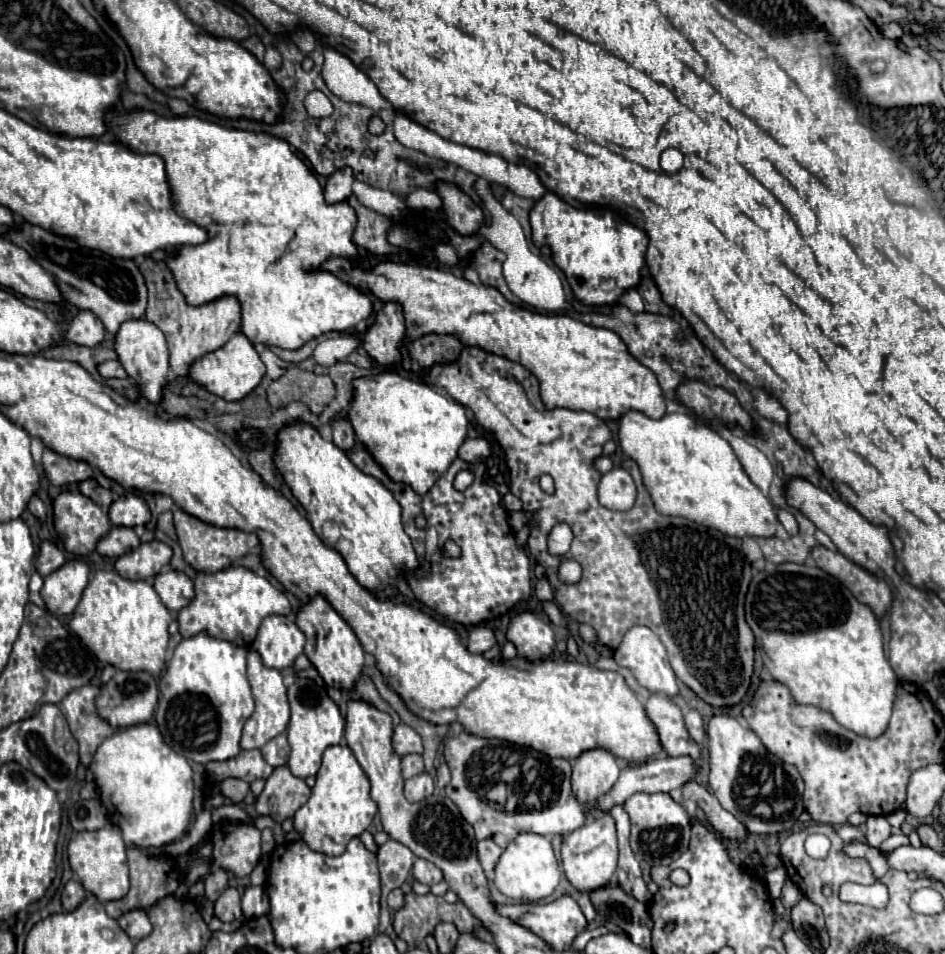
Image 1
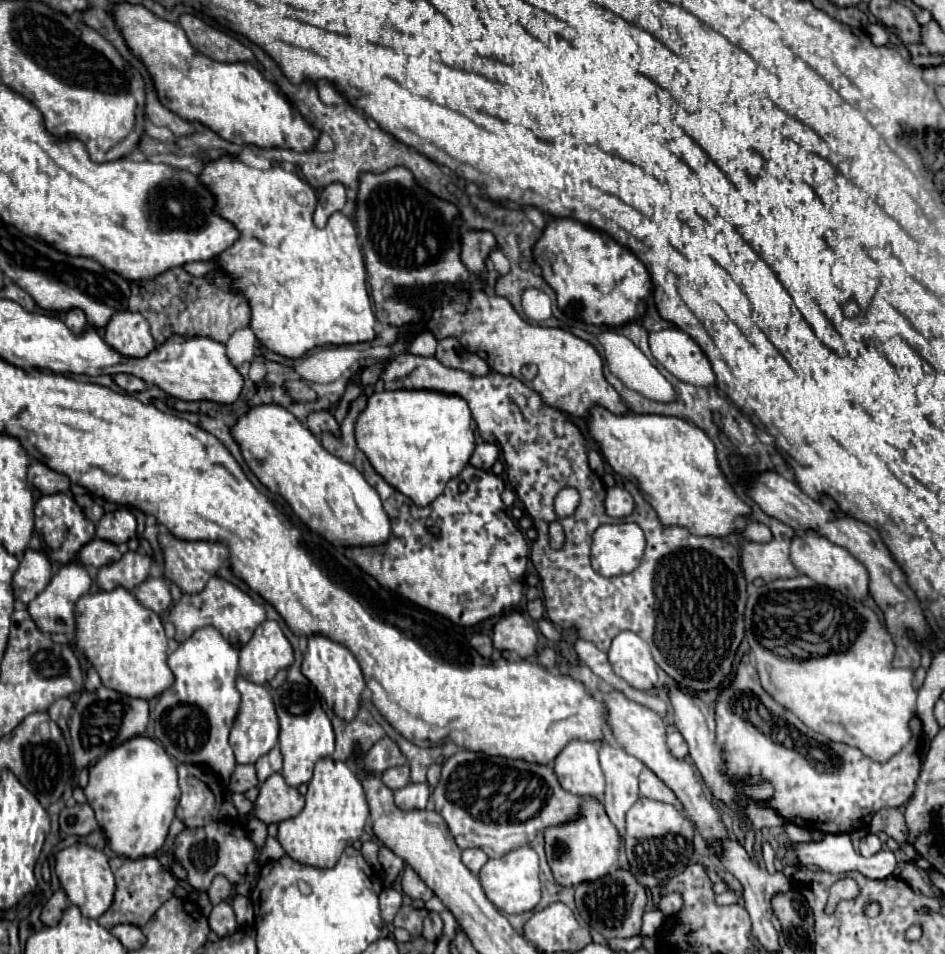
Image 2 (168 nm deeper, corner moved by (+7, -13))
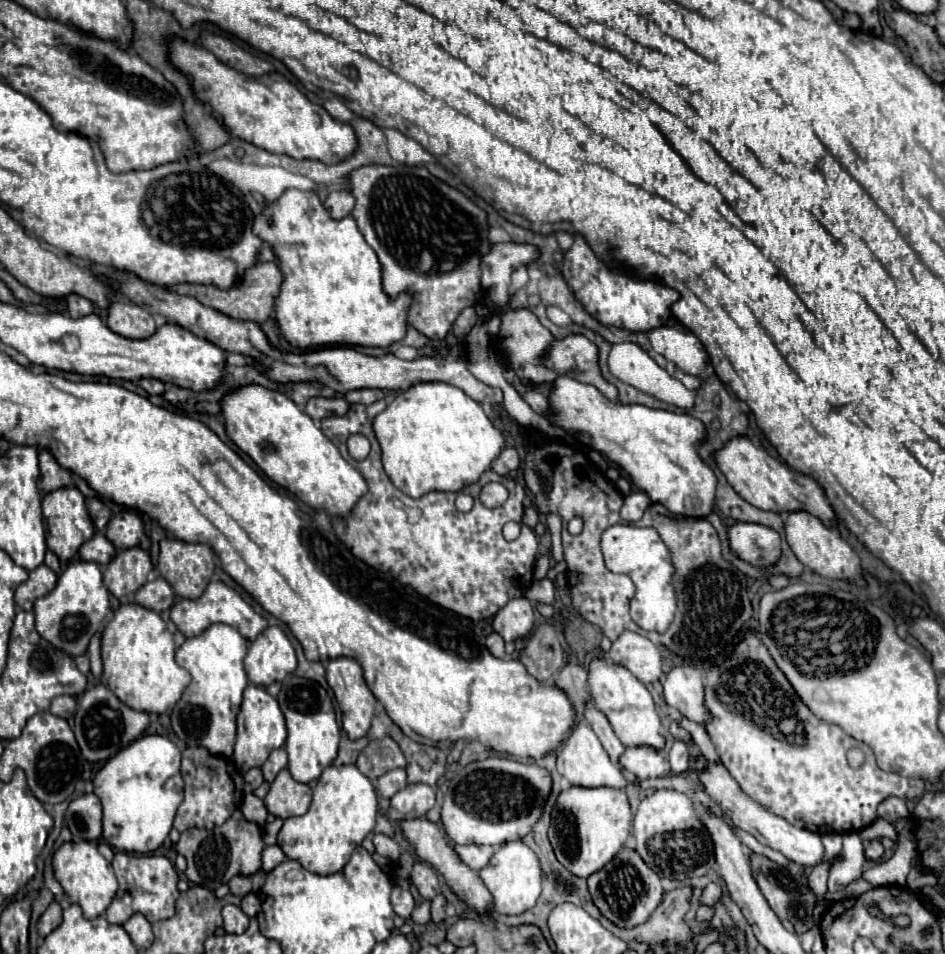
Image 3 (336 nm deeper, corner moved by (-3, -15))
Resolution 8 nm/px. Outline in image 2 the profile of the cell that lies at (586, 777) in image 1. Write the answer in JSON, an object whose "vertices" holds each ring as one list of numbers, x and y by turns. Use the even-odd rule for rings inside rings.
{"vertices":[[585,740,569,742,553,760,559,784,571,794,603,794,605,776,597,758,597,744]]}

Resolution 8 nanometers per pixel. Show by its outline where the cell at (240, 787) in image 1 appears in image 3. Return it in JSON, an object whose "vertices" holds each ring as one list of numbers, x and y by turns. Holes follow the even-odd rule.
{"vertices":[[247,794,243,798,243,804,241,804,241,812,243,816,249,820,249,822,257,822,257,824,265,824,265,808,263,808,263,802,259,798,255,798,253,794]]}

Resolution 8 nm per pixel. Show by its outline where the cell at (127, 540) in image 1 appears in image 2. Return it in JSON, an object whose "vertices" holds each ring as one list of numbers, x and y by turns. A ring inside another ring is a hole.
{"vertices":[[93,538,91,542,87,542,81,550,79,550,79,560,85,566,95,566,101,568,105,564,117,562,121,558,121,550,117,546,113,546,111,542,105,542,101,538]]}

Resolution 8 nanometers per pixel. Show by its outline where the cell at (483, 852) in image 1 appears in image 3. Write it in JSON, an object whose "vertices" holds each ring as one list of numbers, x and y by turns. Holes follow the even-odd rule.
{"vertices":[[469,844,469,846,455,846,459,858,473,870,481,870,489,864,491,856,493,856,493,848,491,846,477,846,477,844]]}

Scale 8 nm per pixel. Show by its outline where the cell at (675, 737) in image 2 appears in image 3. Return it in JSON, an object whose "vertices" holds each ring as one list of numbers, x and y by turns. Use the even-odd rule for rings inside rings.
{"vertices":[[675,740,675,744,671,746,669,752,669,764,673,774,681,774,689,770,689,754,687,754,687,746,681,740]]}

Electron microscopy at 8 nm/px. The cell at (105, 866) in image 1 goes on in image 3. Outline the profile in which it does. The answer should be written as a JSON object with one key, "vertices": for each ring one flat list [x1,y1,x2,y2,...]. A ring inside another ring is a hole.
{"vertices":[[83,840,83,842,63,844,53,856,53,868,55,868,55,878,61,882,69,900,79,904,83,908,83,914,89,920,105,914,107,906,111,904,111,900,117,892,117,878,113,874,111,864,101,856,95,842]]}

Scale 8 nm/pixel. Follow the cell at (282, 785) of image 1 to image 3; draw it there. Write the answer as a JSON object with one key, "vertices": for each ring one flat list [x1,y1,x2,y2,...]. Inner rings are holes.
{"vertices":[[289,770,279,772,275,782,271,784,269,794,265,796,267,812,283,820,305,814,309,804,311,804,311,788,307,784,295,782]]}

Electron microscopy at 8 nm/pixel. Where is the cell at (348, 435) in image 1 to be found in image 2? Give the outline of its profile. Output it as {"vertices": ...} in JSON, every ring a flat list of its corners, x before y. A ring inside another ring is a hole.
{"vertices":[[321,410,321,412,309,414,305,424,315,436,319,436,323,432,333,432,333,434,339,436,339,424,337,424,337,420,333,418,333,414,329,410]]}

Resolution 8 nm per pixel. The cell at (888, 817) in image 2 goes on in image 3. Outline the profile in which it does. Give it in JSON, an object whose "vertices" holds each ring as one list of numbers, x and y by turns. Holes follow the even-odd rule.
{"vertices":[[887,798,883,800,883,804,879,804,879,818,887,820,887,822,897,822,899,818,907,818,909,816,909,810,907,810,907,804,905,800,901,798]]}

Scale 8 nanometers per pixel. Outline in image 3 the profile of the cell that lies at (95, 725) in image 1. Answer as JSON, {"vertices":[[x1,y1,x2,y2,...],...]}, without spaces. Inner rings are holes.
{"vertices":[[57,696,53,702,51,702,51,708,49,712,63,718,63,720,69,720,75,716,75,698,73,696]]}

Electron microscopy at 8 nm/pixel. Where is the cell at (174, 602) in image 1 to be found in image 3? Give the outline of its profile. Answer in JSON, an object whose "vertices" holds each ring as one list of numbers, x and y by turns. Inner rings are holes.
{"vertices":[[157,578,153,582,147,582,143,588,139,588,139,592,135,594,135,602,155,612,163,612,173,606,175,592,165,578]]}

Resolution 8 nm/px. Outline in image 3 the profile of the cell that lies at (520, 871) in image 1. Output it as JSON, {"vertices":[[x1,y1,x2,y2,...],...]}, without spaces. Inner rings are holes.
{"vertices":[[513,840,495,848,495,856,489,860,487,868,479,872,481,880,493,894,493,910,499,914,523,914,537,904,541,896,541,864,537,854,523,844,521,840]]}

